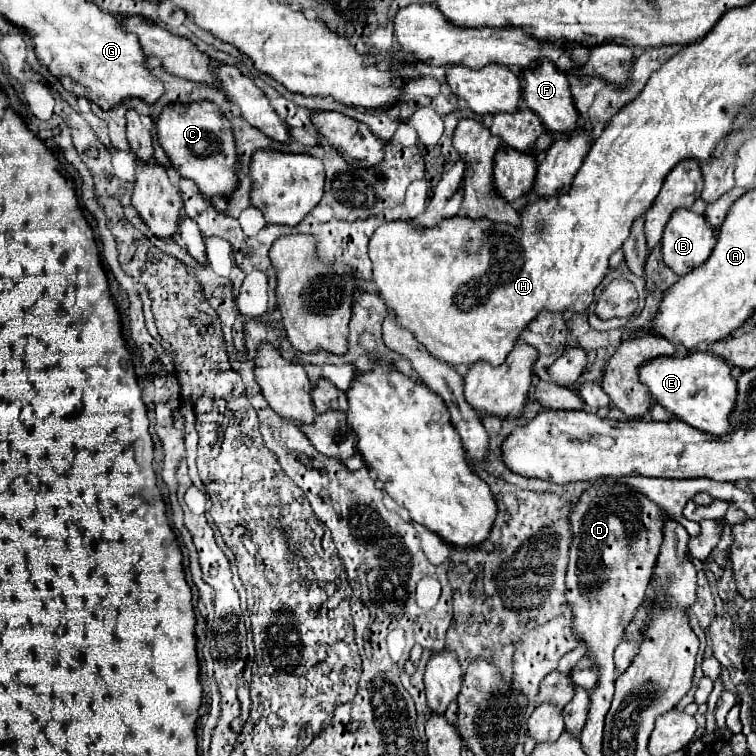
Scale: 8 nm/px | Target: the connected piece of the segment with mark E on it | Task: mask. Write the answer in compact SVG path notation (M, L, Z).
M693 351L687 357L673 359L653 359L653 363L641 367L641 381L645 381L653 399L683 423L711 435L727 435L733 431L729 415L737 401L737 377L725 359L711 351Z

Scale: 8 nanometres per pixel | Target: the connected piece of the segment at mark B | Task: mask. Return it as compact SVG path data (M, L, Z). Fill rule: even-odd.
M679 209L671 215L663 239L663 259L677 275L703 265L715 247L715 231L703 215Z

